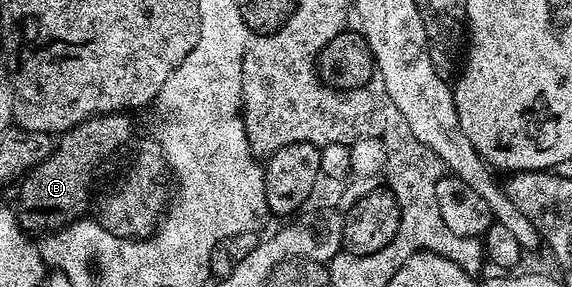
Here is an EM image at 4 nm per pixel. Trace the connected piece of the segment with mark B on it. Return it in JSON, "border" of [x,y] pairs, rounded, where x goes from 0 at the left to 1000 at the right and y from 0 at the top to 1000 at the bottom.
{"border":[[[220,390],[178,394],[149,415],[101,467],[87,540],[40,606],[33,645],[30,753],[40,808],[80,815],[101,801],[115,770],[138,756],[152,728],[152,627],[185,533],[208,519],[229,477],[229,422]]]}

